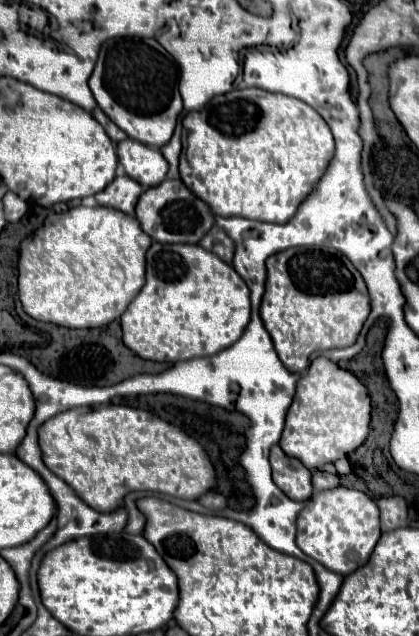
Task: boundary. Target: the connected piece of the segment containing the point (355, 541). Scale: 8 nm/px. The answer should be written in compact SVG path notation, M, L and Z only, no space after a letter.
M349 487L313 493L297 519L297 545L301 551L339 575L349 575L363 567L369 561L379 537L381 523L377 503L363 491Z

